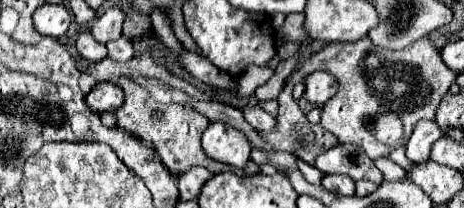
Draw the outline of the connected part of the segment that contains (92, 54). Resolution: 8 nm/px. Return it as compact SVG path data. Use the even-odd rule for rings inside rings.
M80 31L80 33L78 33L76 49L78 49L78 53L80 53L86 61L94 61L94 63L96 63L96 61L102 61L102 59L108 55L106 45L98 43L98 41L90 35L90 31Z

